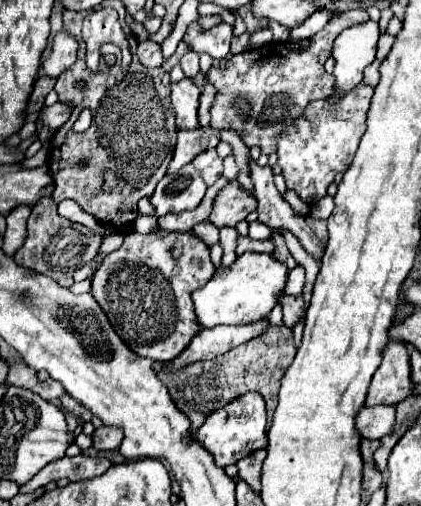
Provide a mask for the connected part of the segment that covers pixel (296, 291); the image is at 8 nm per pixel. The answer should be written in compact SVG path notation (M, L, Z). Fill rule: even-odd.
M297 265L296 268L291 270L288 274L284 292L288 295L299 295L303 291L304 284L305 270L301 265Z

